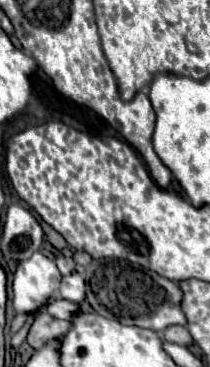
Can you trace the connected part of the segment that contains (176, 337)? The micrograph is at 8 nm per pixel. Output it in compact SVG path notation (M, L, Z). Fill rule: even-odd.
M173 325L173 327L167 327L163 331L163 339L169 339L173 343L181 343L185 347L191 347L193 345L193 337L191 333L187 331L187 327L181 327L181 325Z

